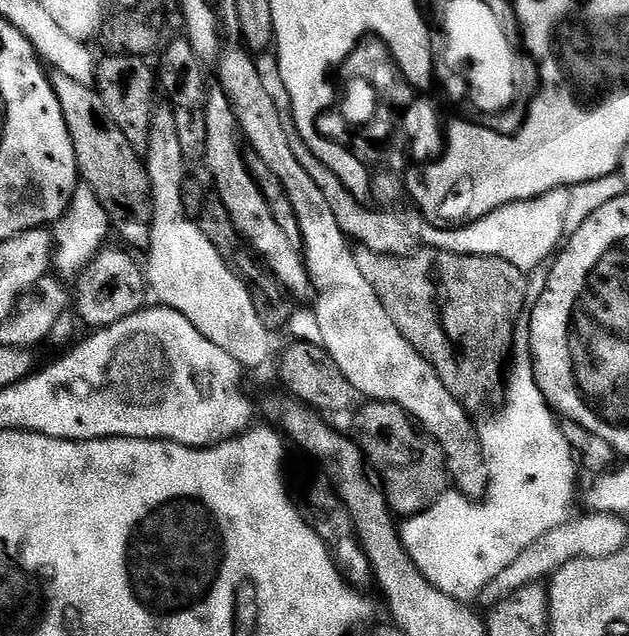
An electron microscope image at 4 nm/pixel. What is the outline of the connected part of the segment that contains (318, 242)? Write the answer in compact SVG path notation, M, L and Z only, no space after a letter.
M243 49L240 50L228 50L221 56L218 86L224 91L224 95L234 108L243 141L250 147L251 153L262 159L270 167L270 172L274 172L274 176L282 180L282 188L286 188L286 196L290 196L290 204L294 204L294 216L298 216L298 228L304 245L302 251L304 267L308 270L314 299L316 298L314 311L317 314L319 330L322 332L321 346L334 360L334 364L338 364L342 376L346 376L346 380L356 389L357 395L377 402L398 404L408 413L413 423L419 424L424 433L440 445L448 461L451 481L459 493L465 498L483 499L488 493L490 462L486 457L486 446L480 440L477 427L475 425L472 427L473 415L465 410L463 404L448 391L446 384L442 384L436 369L410 345L406 336L402 336L402 332L398 332L394 320L386 316L374 288L370 288L370 280L366 280L366 276L362 276L362 268L358 268L353 243L342 232L342 228L338 228L338 220L334 220L334 212L330 209L326 196L322 196L318 184L314 184L314 179L306 173L306 168L302 168L301 162L290 149L281 127L278 111L274 108L274 103L270 100L266 89L262 88L253 55Z

